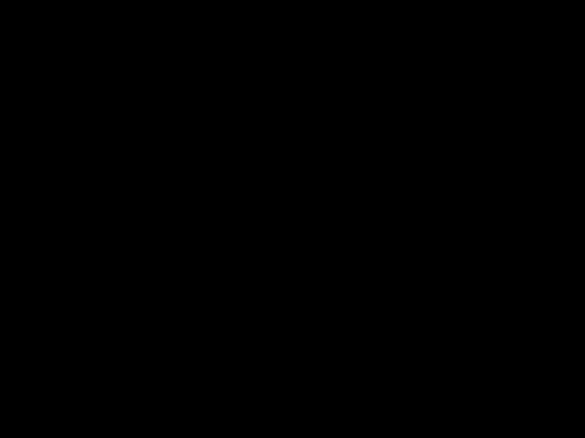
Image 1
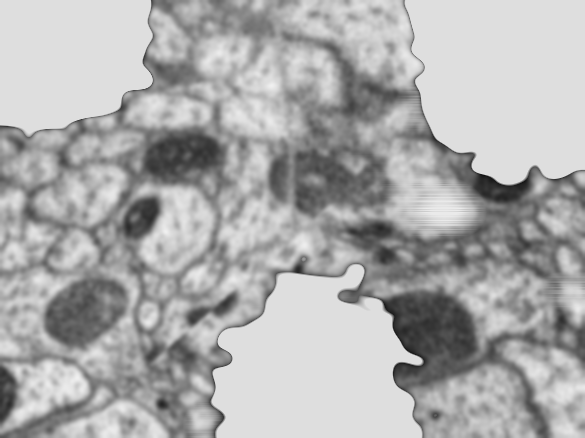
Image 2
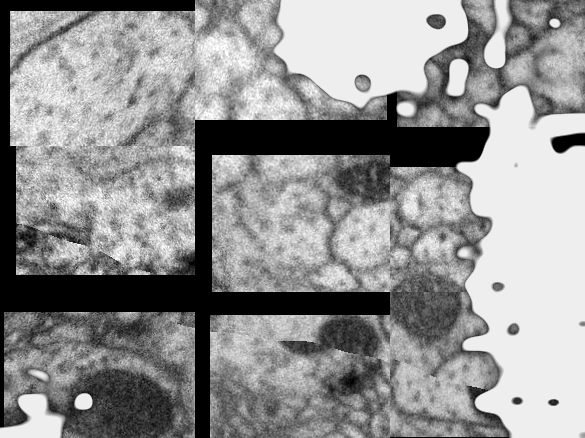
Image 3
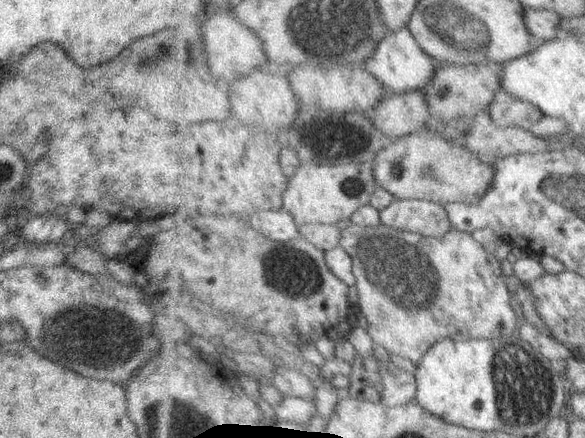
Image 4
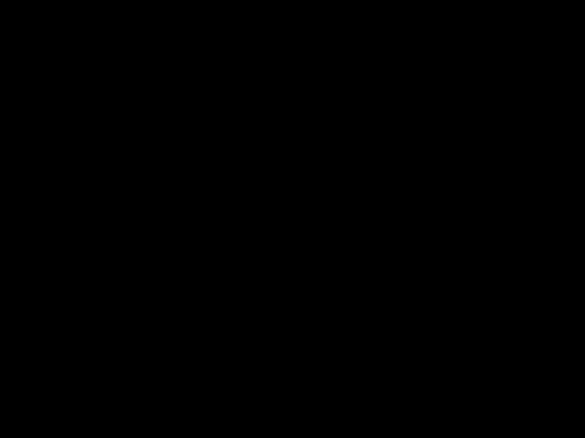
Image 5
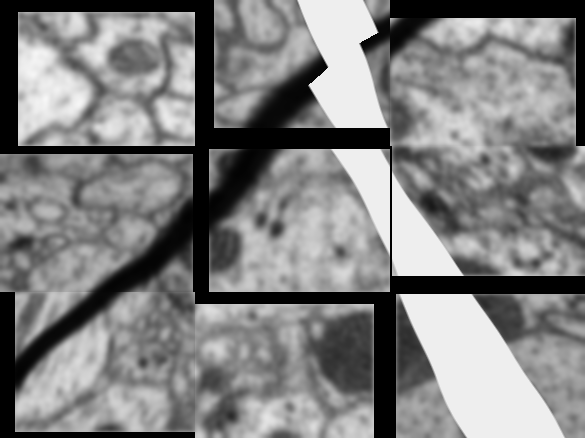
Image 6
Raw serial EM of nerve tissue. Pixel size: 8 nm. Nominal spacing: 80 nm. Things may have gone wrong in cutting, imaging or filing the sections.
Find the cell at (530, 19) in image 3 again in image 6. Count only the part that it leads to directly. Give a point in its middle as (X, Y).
(74, 23)

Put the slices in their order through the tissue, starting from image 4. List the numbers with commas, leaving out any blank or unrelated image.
4, 3, 6, 2

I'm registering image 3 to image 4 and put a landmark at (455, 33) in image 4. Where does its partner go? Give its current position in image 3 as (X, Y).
(472, 44)

